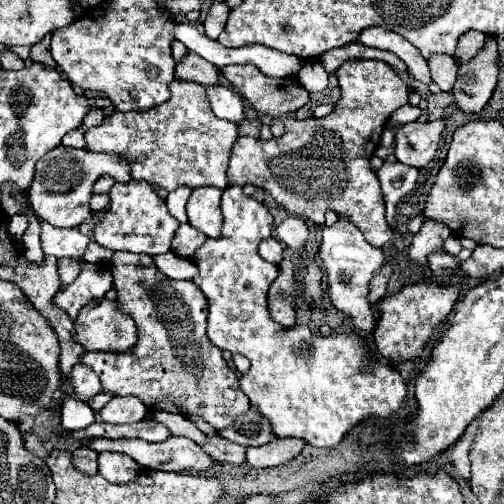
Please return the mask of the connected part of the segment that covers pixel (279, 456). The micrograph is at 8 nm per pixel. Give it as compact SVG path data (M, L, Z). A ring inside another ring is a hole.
M276 438L270 444L248 448L246 450L246 462L254 468L272 468L286 464L288 460L296 458L300 450L304 448L304 440L300 438Z

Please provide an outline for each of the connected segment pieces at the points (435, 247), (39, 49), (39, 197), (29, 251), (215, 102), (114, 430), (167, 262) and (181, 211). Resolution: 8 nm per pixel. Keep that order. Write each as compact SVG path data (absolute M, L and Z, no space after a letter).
M434 222L422 224L420 232L414 234L410 250L408 250L410 264L414 264L418 270L426 270L428 268L428 256L432 252L442 250L442 244L448 236L452 236L452 232L444 224L434 224Z
M46 34L38 44L34 44L34 46L30 48L30 58L32 58L34 62L42 62L42 64L46 64L46 66L50 66L50 68L56 68L54 58L52 58L52 54L50 54L50 38L52 38L52 34Z
M56 146L46 156L42 156L36 162L36 172L34 180L30 184L28 196L30 196L30 206L34 214L38 214L42 220L50 222L56 228L78 228L86 220L92 218L92 208L90 208L90 196L92 196L92 186L94 182L110 174L116 180L130 180L130 162L122 154L96 154L86 148L66 148L66 146Z
M26 210L24 214L30 220L28 230L24 232L24 254L32 262L42 262L44 254L42 254L42 248L40 248L40 224L38 224L36 216L30 210Z
M222 85L208 86L208 99L212 111L218 118L240 124L244 113L242 97L232 89Z
M142 420L132 426L110 426L110 424L92 424L82 430L90 438L144 438L148 442L158 442L158 434L162 434L162 440L170 434L170 430L154 420Z
M174 252L154 256L154 262L166 276L176 278L176 280L192 280L198 274L198 268L196 268L196 264L192 264L192 260L184 260L180 256L176 256Z
M178 186L174 192L168 194L166 198L166 204L168 204L168 210L170 214L178 220L178 222L188 222L188 216L186 216L186 202L190 198L190 192L192 188L186 188L186 186Z

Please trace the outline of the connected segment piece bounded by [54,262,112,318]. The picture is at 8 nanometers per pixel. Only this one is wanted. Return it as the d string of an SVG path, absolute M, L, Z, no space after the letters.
M84 262L84 280L74 280L74 284L62 288L56 294L54 304L58 304L72 318L76 318L82 306L102 300L110 286L112 286L110 264Z

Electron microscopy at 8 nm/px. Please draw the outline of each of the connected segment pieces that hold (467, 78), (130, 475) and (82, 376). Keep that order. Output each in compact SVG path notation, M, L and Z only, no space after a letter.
M488 38L484 48L466 64L460 66L452 88L454 100L462 112L480 114L490 100L498 78L498 46Z
M100 452L98 472L112 484L128 484L138 478L140 466L122 452Z
M80 364L72 368L72 384L74 384L74 398L82 402L88 402L92 396L102 392L98 376L90 368L80 366Z

